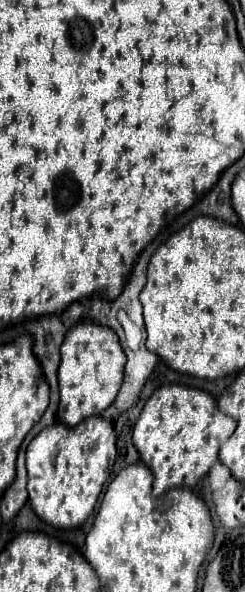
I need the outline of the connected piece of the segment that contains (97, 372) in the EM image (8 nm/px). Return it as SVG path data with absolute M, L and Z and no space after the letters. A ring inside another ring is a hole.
M81 321L67 335L61 345L61 367L59 367L59 389L61 403L57 417L69 427L81 423L91 415L101 415L119 393L123 381L125 353L119 343L119 337L109 327L99 323Z

